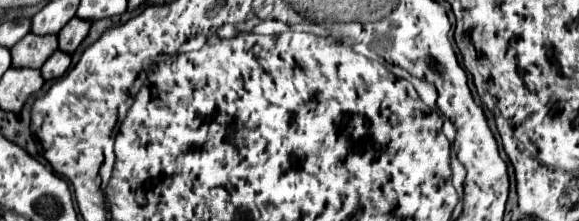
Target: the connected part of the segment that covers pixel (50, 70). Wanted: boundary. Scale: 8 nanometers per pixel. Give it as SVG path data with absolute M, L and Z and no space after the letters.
M54 51L54 55L50 55L50 59L46 59L46 63L42 65L42 77L48 79L58 79L66 73L66 69L70 67L70 55L64 51Z

